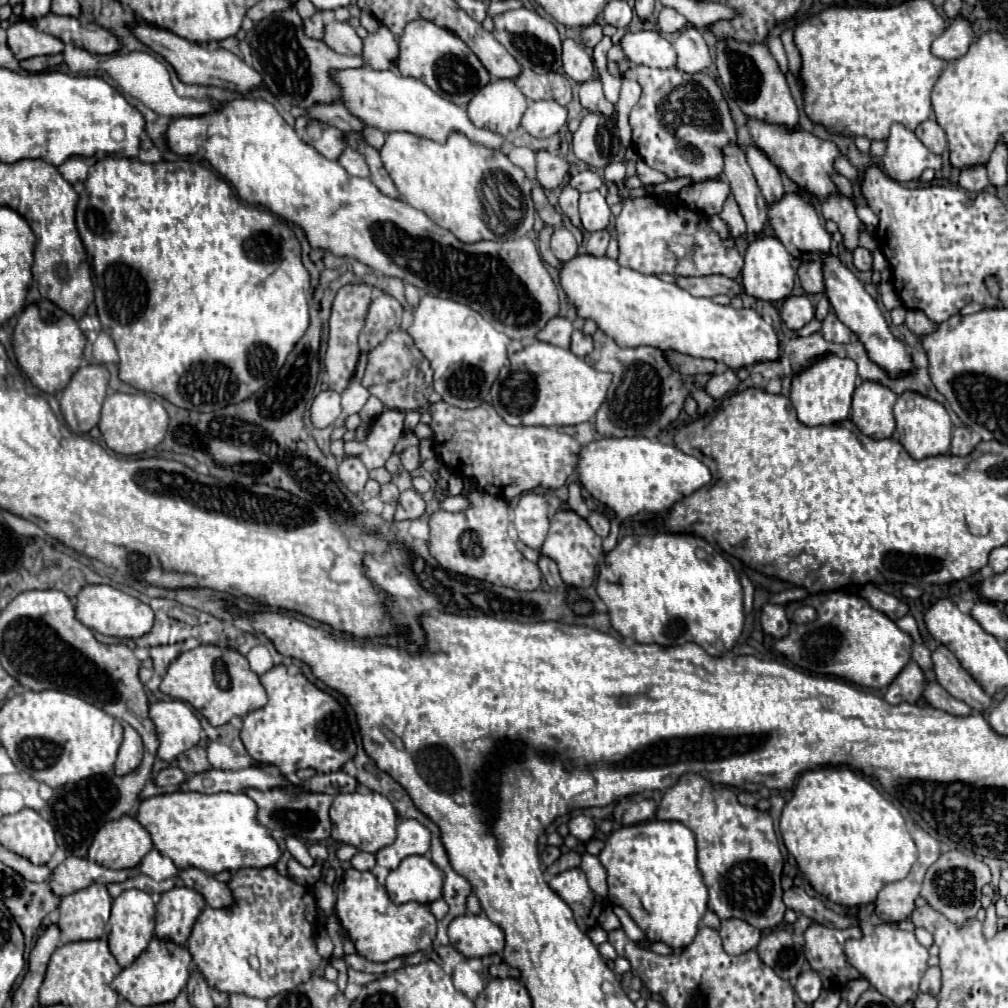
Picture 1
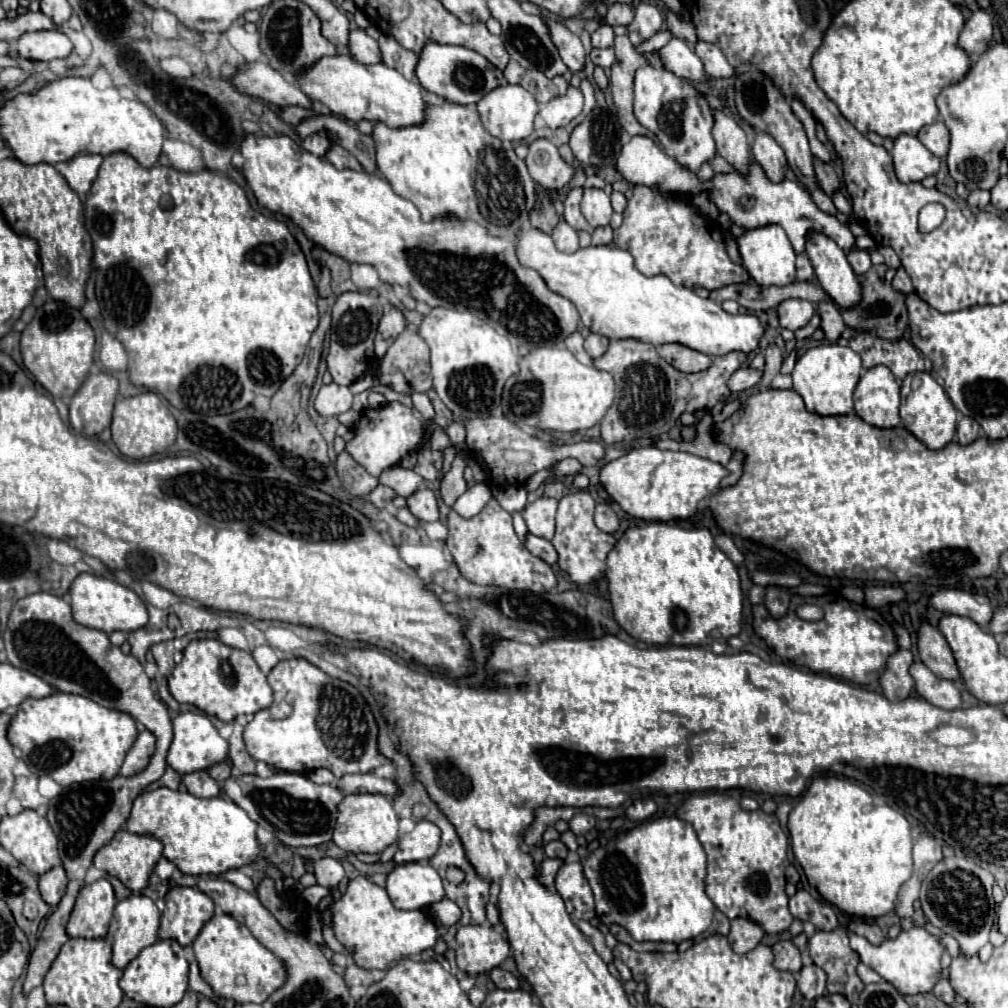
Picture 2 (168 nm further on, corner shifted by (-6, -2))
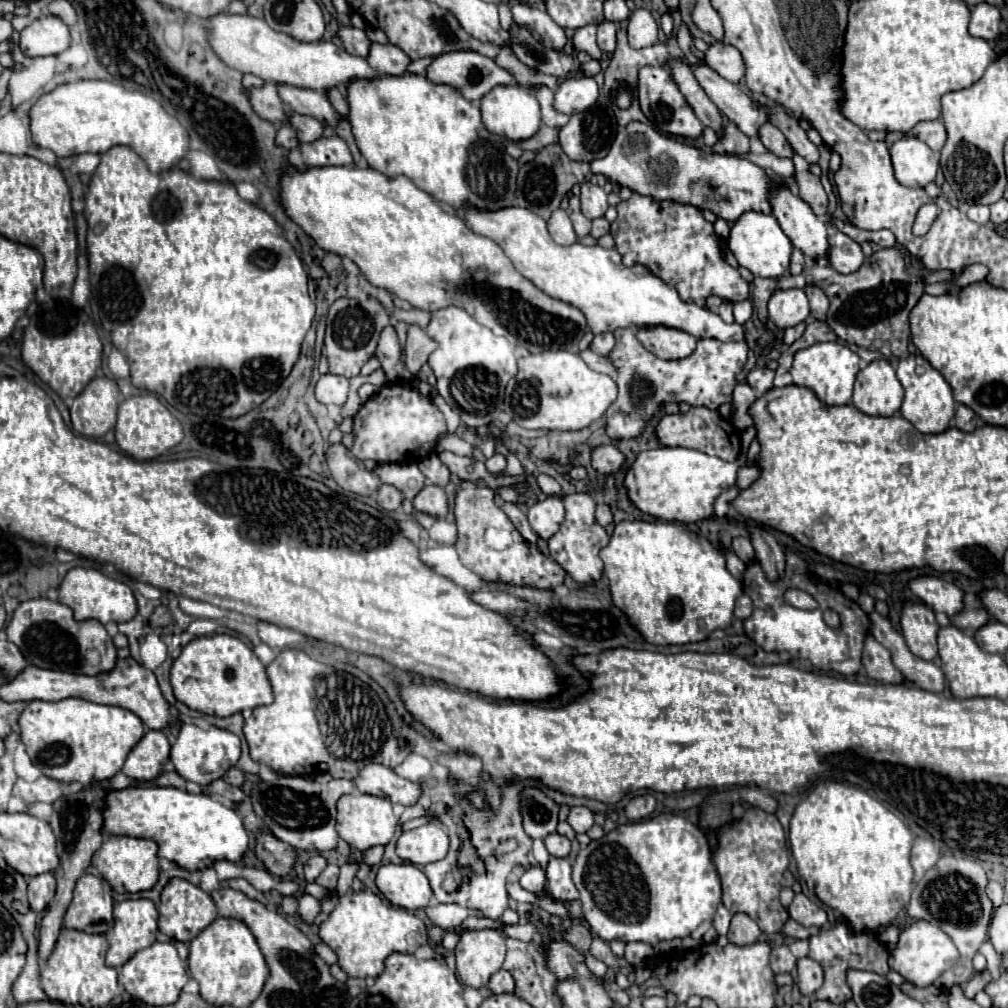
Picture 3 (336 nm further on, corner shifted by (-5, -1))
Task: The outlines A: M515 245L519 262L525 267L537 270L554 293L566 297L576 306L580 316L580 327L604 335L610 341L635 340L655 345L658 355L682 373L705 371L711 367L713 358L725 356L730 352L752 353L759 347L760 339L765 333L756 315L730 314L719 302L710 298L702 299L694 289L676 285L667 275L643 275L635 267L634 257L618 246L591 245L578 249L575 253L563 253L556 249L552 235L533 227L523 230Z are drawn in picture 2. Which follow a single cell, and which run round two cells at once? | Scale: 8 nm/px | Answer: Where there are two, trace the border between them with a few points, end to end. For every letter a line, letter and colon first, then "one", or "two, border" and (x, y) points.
A: two, border (655, 346), (669, 342), (678, 342), (713, 357)

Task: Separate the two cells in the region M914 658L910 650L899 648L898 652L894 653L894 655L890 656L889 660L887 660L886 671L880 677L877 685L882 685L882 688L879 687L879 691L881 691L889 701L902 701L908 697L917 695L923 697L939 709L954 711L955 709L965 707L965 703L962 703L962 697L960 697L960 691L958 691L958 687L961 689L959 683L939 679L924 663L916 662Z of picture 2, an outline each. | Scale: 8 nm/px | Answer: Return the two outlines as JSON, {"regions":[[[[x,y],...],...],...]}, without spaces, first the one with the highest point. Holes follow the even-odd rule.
{"regions":[[[[898,649],[886,662],[886,671],[880,677],[878,686],[889,701],[902,701],[916,695],[915,681],[910,675],[910,666],[915,663],[914,655],[908,649]]],[[[915,662],[910,666],[910,675],[915,681],[917,696],[923,697],[935,707],[954,711],[965,707],[960,697],[959,683],[950,680],[939,679],[921,662]]]]}

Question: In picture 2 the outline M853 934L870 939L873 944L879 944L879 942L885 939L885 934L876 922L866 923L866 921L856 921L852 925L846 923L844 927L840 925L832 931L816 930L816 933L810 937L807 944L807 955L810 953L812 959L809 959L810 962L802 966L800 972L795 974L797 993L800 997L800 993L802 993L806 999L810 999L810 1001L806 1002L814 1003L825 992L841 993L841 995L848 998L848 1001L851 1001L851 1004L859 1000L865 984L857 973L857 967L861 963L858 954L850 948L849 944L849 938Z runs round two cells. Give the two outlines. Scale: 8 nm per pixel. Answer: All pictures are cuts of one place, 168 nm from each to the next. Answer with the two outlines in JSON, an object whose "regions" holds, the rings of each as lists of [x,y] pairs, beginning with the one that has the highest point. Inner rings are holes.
{"regions":[[[[856,921],[856,923],[846,923],[844,927],[841,925],[832,931],[816,930],[816,933],[808,940],[807,955],[810,953],[810,963],[815,964],[819,969],[823,969],[827,976],[827,992],[841,993],[844,997],[851,1001],[851,1004],[859,1000],[860,993],[864,990],[865,984],[862,982],[857,973],[859,963],[858,954],[850,948],[849,938],[857,934],[858,936],[870,939],[873,944],[879,944],[885,939],[882,929],[876,924],[866,923],[866,921]]],[[[806,963],[800,969],[800,972],[795,974],[795,980],[797,980],[797,993],[810,999],[806,1001],[810,1004],[815,1000],[822,997],[827,992],[827,976],[823,969],[819,969],[813,963]]]]}

